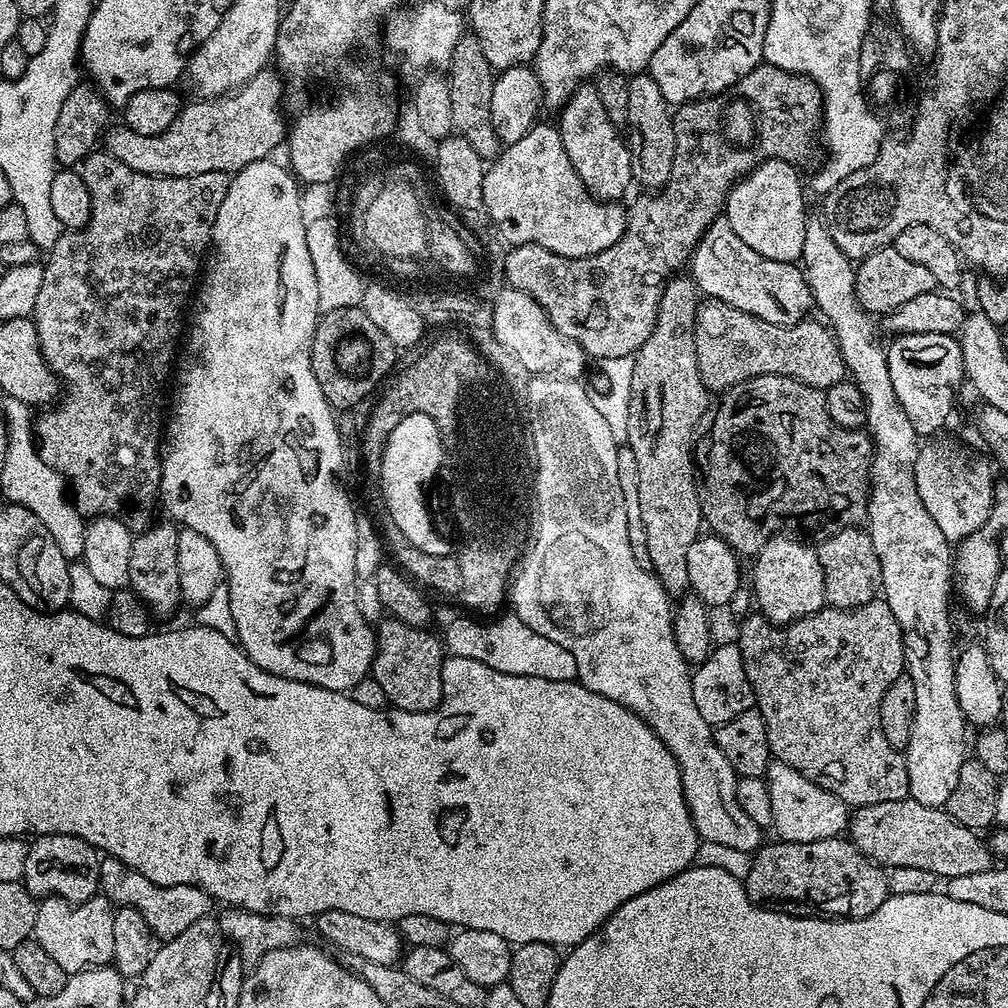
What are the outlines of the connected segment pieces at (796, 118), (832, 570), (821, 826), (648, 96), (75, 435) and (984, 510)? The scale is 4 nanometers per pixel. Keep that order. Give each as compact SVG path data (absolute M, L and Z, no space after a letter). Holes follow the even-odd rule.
M761 62L736 83L734 92L739 99L747 100L756 113L756 134L763 155L773 160L800 162L812 139L815 136L817 139L822 124L824 95L818 85L806 76L778 70L778 66Z
M840 528L829 533L821 545L817 545L819 562L824 570L824 597L827 605L834 608L857 608L879 597L882 586L882 570L874 552L873 540L865 529Z
M773 759L768 771L763 775L770 790L770 810L772 811L772 828L781 841L818 842L831 836L840 836L850 823L849 805L843 804L830 790L822 790L810 778L798 774L794 766Z
M647 72L628 76L626 86L626 143L632 152L632 179L644 190L659 190L664 187L674 164L674 112L662 98L658 82ZM628 128L628 132L627 132Z
M93 150L79 165L78 171L86 182L86 190L90 190L90 198L92 199L92 213L88 219L88 226L75 230L65 230L58 238L58 242L54 242L54 246L47 249L48 260L43 261L42 287L38 289L38 302L34 302L34 310L30 317L36 324L36 333L44 361L47 362L50 371L66 385L66 395L59 401L60 408L53 407L48 410L53 410L53 412L48 412L41 420L39 417L35 421L34 436L38 441L42 462L46 462L46 466L50 466L64 477L81 516L95 518L98 516L120 516L125 514L124 512L132 512L131 527L143 530L150 524L150 519L148 520L148 516L144 512L151 510L152 503L155 505L160 495L160 449L162 442L140 442L138 432L136 432L136 404L140 402L138 400L140 392L144 392L142 380L160 380L167 385L173 375L172 355L175 352L177 355L178 345L182 340L182 325L186 320L186 309L189 307L190 297L197 287L198 277L202 272L200 259L203 258L204 251L209 251L212 243L212 227L218 218L218 210L222 207L222 198L226 198L230 176L226 172L194 174L186 178L151 176L150 174L142 174L138 170L130 170L130 166L126 166L121 160L114 158L107 150Z
M935 433L920 445L915 458L915 486L930 518L938 525L951 544L960 543L980 529L993 508L993 490L996 488L996 470L991 457L981 449L974 449L960 441Z

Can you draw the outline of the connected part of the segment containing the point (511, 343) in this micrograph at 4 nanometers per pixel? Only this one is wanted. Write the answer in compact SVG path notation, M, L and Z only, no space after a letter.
M504 286L504 289L497 294L496 301L492 304L490 329L497 336L505 352L519 357L519 361L531 374L561 376L567 380L580 380L585 375L586 353L584 348L557 330L550 322L548 313L542 310L542 306L534 302L534 298L530 298L530 294L522 290Z

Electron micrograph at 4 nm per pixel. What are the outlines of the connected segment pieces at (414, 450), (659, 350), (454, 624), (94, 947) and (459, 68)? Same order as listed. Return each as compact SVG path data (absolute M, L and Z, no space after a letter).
M410 414L398 422L398 426L390 431L385 443L384 453L378 469L378 485L384 495L386 508L394 519L398 530L406 534L406 542L410 546L418 546L425 554L449 555L448 540L436 529L432 516L428 513L429 501L420 493L424 483L437 479L437 472L443 460L442 438L439 437L438 426L434 418L426 414Z
M676 274L667 281L658 302L654 330L634 354L634 370L630 378L630 418L626 446L634 450L638 462L638 506L642 510L642 526L646 530L646 550L650 550L651 571L669 597L680 598L689 591L686 554L690 542L702 532L702 513L698 487L698 468L692 465L692 435L708 408L709 388L702 382L696 353L696 311L702 296L696 281L688 274Z
M507 614L493 624L479 624L468 616L456 616L442 632L442 643L448 656L458 658L474 658L486 666L499 672L530 678L546 678L554 682L576 680L576 663L574 654L566 650L566 646L558 646L550 638L543 637L526 622L522 622L515 614Z
M103 894L91 896L81 904L71 904L57 896L41 899L36 905L36 921L32 936L66 970L84 972L87 968L102 968L113 963L114 954L114 914L116 908Z
M471 34L460 37L454 46L452 62L446 69L450 86L450 114L455 135L466 138L474 150L486 161L491 162L500 155L502 145L498 134L494 134L494 124L490 122L490 94L494 94L496 76L482 54L482 46L478 46L478 38Z

